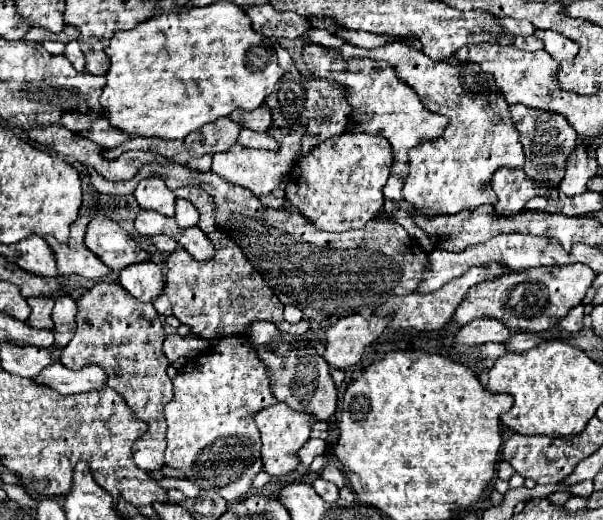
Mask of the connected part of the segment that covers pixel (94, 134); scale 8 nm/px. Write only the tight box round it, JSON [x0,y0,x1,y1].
[81,117,129,149]

